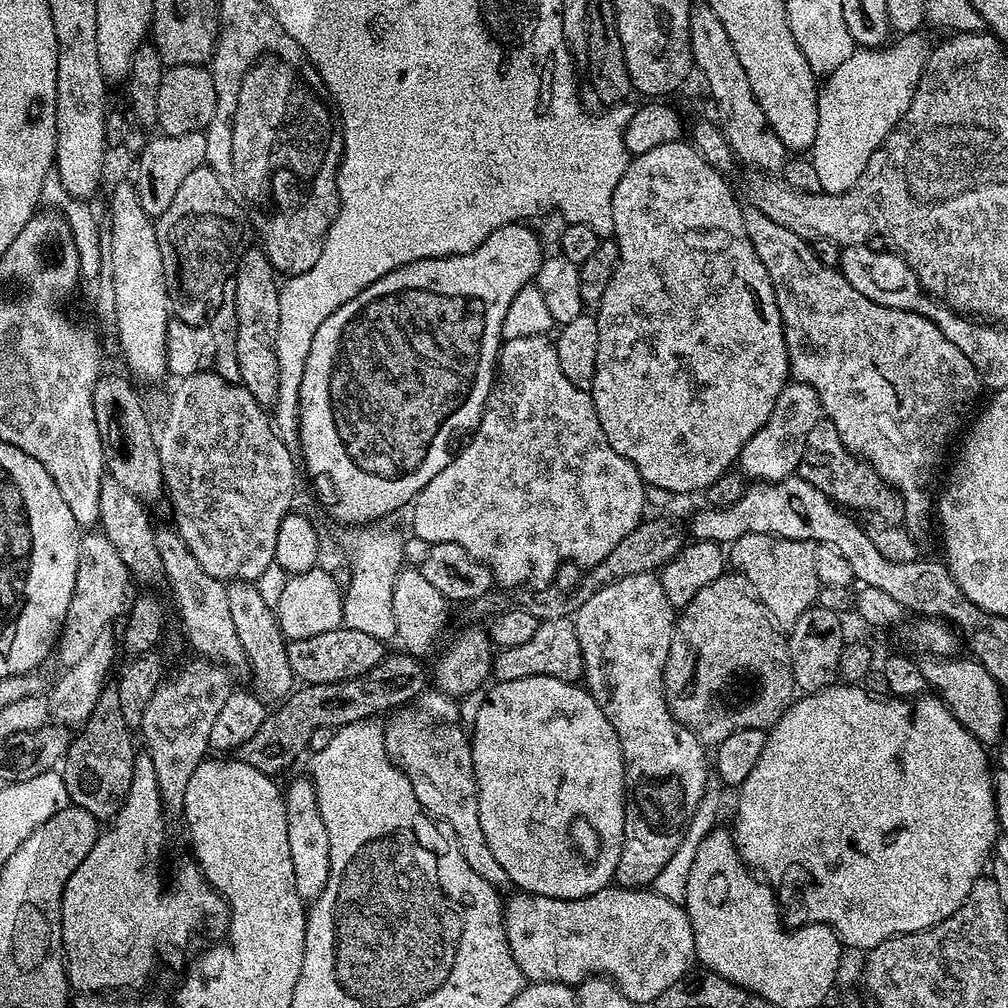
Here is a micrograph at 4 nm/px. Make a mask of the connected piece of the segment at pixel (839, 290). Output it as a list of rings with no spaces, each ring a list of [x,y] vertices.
[[[751,206],[745,207],[743,214],[746,238],[750,238],[750,242],[754,246],[754,254],[758,254],[762,266],[766,266],[766,274],[770,278],[770,282],[776,280],[776,285],[772,287],[774,294],[780,292],[780,300],[776,305],[778,310],[784,308],[784,312],[780,315],[782,322],[788,320],[788,326],[784,329],[784,341],[788,351],[791,379],[797,384],[809,384],[814,389],[816,397],[820,400],[823,415],[830,422],[834,422],[834,430],[838,430],[838,438],[842,438],[842,442],[849,452],[867,462],[900,495],[905,528],[912,534],[926,531],[931,524],[934,524],[934,492],[932,496],[928,487],[932,484],[932,475],[936,472],[936,463],[943,458],[944,451],[947,450],[948,443],[952,440],[952,435],[959,430],[964,415],[975,406],[976,399],[979,398],[980,391],[982,391],[980,378],[976,375],[970,358],[966,358],[966,354],[962,354],[962,350],[958,350],[958,346],[954,346],[954,342],[950,342],[950,338],[946,338],[946,334],[942,334],[938,325],[920,316],[918,312],[907,312],[890,306],[882,306],[878,302],[858,294],[858,290],[854,290],[854,286],[850,286],[850,282],[846,282],[846,278],[839,270],[833,265],[831,268],[830,265],[823,264],[812,253],[811,246],[807,244],[809,241],[801,233],[786,230],[786,226],[778,226],[778,222],[766,218],[766,214],[762,214],[762,210]]]

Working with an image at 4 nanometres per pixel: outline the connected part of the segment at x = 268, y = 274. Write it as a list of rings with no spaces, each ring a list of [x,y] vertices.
[[[262,247],[254,252],[243,253],[235,267],[236,290],[236,356],[242,362],[247,356],[253,356],[256,364],[264,372],[245,371],[242,383],[248,388],[261,406],[269,406],[276,400],[280,392],[280,384],[276,376],[268,372],[276,360],[276,335],[278,334],[278,306],[280,305],[280,290],[278,273],[268,261],[268,256]]]

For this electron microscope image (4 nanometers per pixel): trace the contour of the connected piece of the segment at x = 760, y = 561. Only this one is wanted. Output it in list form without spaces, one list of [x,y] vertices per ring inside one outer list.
[[[746,534],[742,538],[738,538],[727,549],[727,559],[730,561],[737,573],[748,579],[757,600],[772,618],[772,623],[776,627],[781,624],[789,624],[792,628],[794,622],[798,622],[798,618],[805,610],[813,607],[817,603],[816,595],[822,592],[822,585],[818,578],[817,572],[814,571],[814,547],[807,540],[791,540],[790,538],[782,538],[781,536],[773,536],[772,534]]]

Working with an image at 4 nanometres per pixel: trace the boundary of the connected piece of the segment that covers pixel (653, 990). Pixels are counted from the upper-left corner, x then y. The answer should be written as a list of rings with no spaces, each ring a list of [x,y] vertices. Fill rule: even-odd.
[[[609,886],[577,900],[559,900],[517,891],[503,905],[504,933],[520,973],[532,982],[579,986],[589,978],[607,978],[633,1005],[651,1005],[682,974],[692,971],[696,960],[694,934],[688,914],[679,903],[652,890]]]

